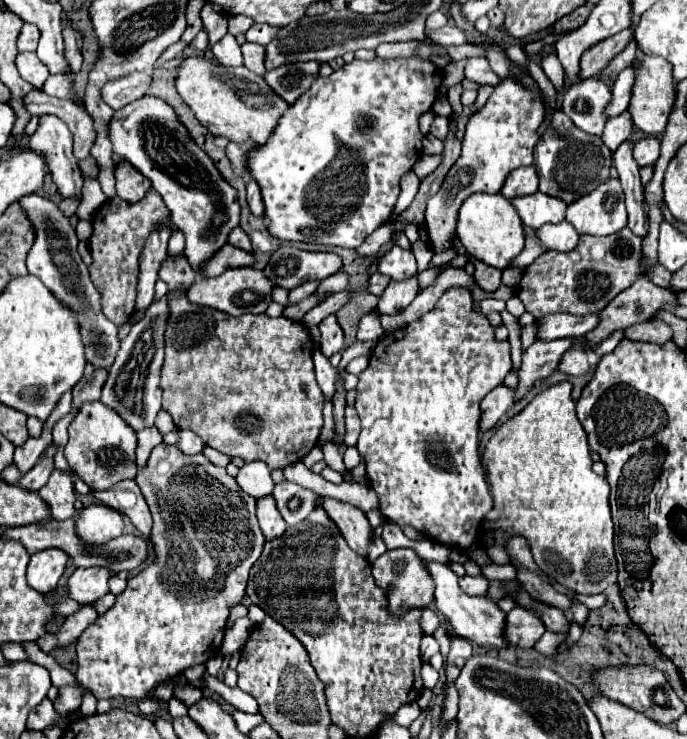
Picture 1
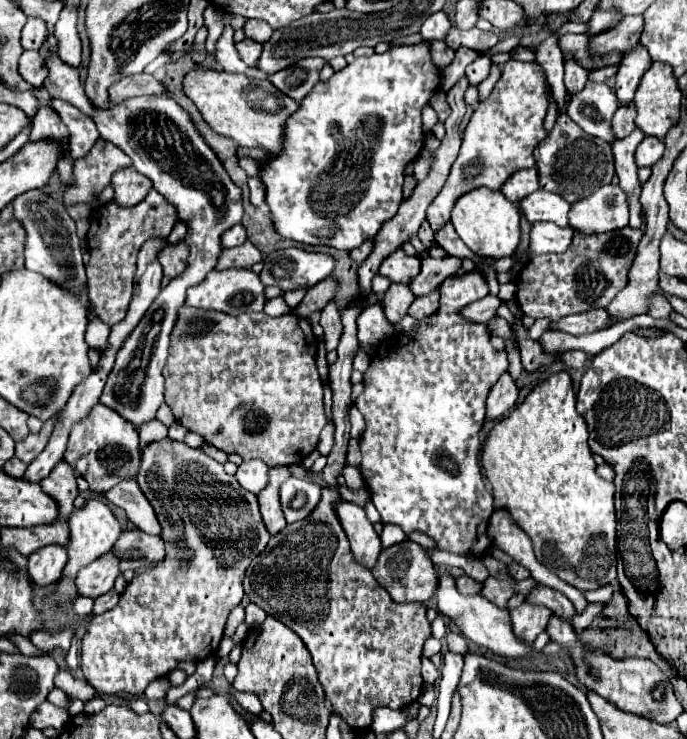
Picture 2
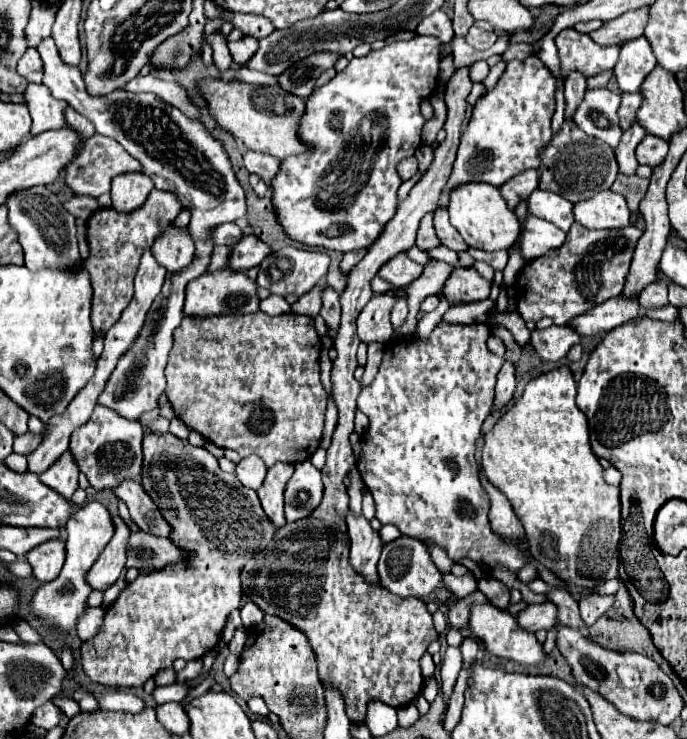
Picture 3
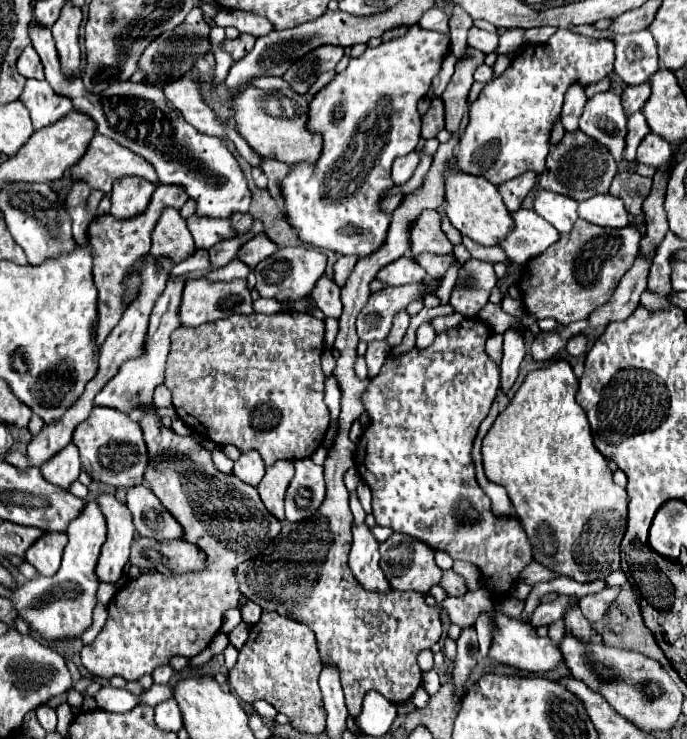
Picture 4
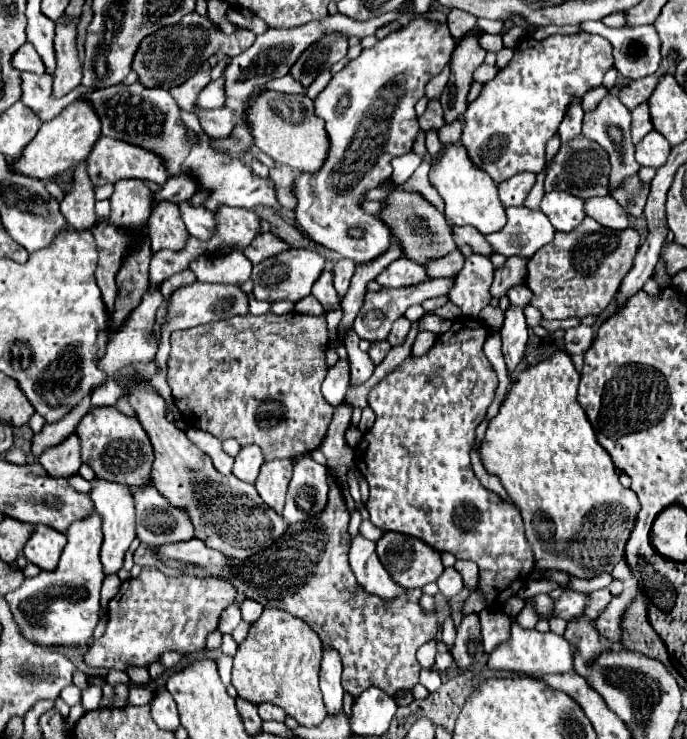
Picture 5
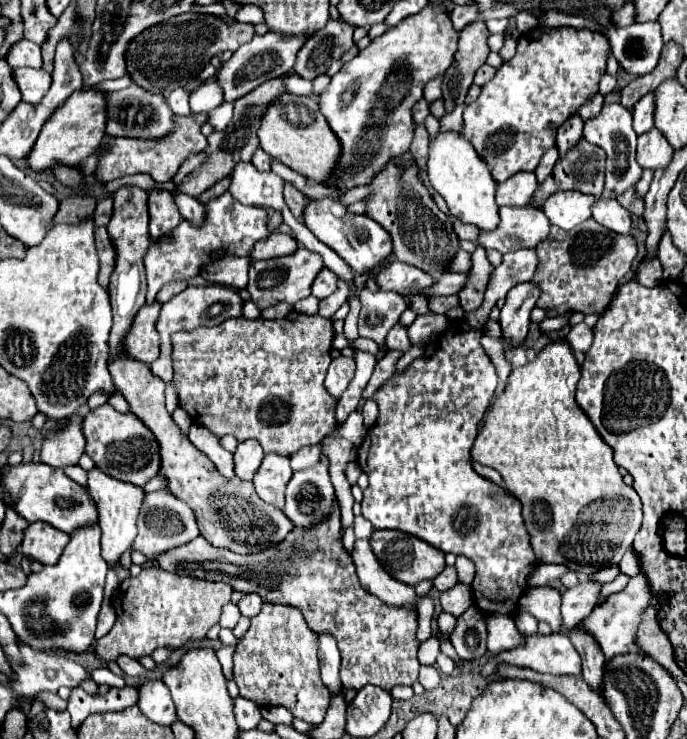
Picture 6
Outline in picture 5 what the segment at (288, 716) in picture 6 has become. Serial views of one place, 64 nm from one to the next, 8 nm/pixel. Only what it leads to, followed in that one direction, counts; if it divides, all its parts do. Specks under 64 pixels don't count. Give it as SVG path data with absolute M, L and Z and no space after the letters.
M260 704L258 712L260 712L262 720L276 720L276 722L286 720L286 712L280 706L274 706L274 704Z

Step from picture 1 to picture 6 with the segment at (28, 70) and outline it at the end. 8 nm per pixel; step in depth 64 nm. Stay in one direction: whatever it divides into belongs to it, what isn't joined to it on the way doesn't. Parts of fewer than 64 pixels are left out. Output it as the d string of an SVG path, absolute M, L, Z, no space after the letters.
M20 40L16 42L10 52L8 52L8 64L12 68L18 66L30 66L30 68L40 68L42 66L42 56L40 56L40 46L30 40Z

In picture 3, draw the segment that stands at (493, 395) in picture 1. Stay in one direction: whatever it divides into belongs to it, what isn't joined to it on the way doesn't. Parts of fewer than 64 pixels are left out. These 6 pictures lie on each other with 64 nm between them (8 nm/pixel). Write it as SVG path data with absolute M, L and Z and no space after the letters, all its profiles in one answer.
M506 360L500 374L498 374L494 406L508 404L512 400L512 396L514 396L514 390L516 390L516 364L512 360Z

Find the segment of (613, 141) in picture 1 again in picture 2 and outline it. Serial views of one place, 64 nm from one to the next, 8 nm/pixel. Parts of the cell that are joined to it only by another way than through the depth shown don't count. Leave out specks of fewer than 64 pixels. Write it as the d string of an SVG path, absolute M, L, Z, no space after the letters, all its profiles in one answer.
M634 102L624 104L624 106L620 106L620 108L616 110L616 114L614 114L614 122L612 122L616 138L624 138L624 136L628 136L628 134L636 128L634 118L636 118L636 106L634 106Z

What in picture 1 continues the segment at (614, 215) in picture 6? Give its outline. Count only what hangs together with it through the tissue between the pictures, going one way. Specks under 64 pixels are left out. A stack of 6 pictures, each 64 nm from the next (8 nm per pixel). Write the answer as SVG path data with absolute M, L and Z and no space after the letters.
M616 178L604 182L590 194L572 202L566 212L566 220L580 234L606 236L626 226L628 214L622 198L622 186Z

